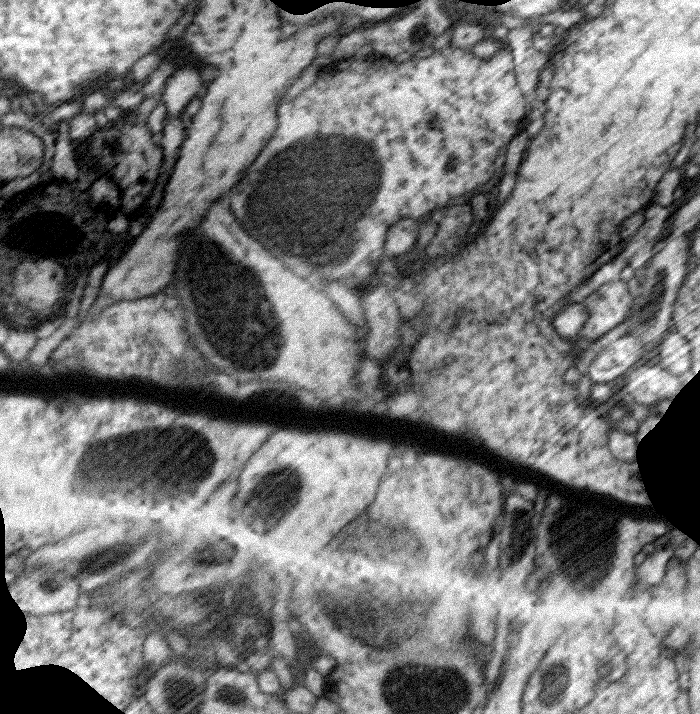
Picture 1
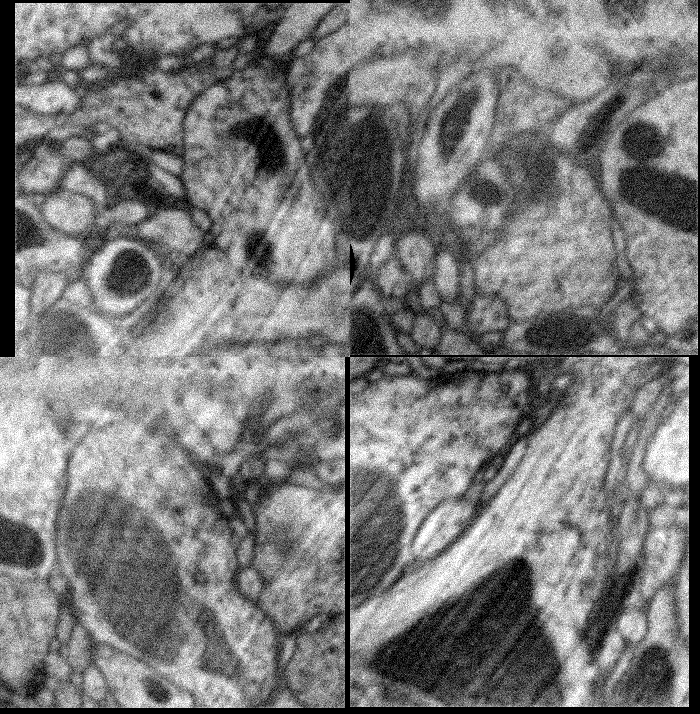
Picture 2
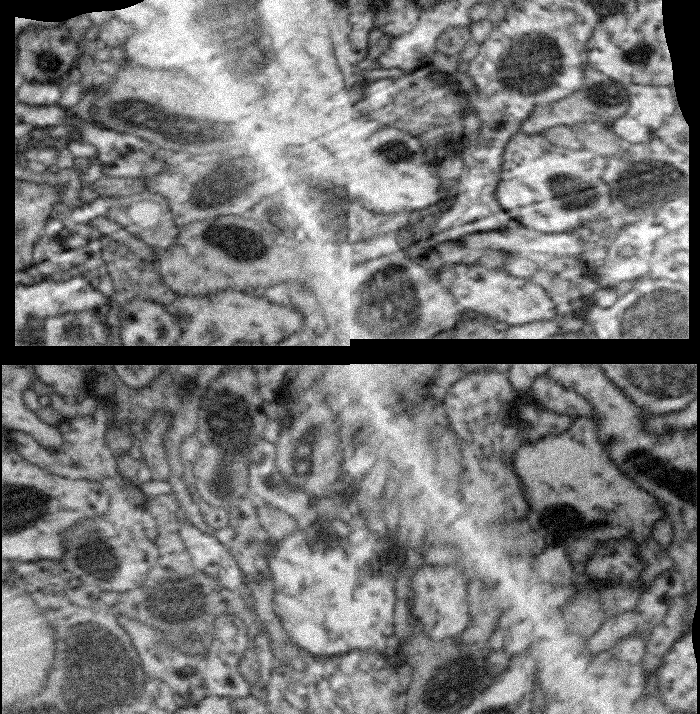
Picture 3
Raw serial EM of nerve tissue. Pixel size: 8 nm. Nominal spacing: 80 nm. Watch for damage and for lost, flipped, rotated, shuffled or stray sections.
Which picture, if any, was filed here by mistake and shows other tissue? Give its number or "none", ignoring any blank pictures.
3

